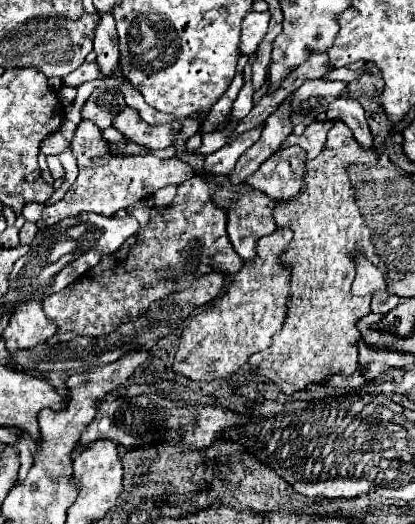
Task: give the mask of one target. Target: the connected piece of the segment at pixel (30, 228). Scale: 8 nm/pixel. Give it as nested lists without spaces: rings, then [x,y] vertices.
[[[25,222],[23,227],[19,230],[20,243],[30,245],[38,231],[39,227],[36,223]]]

